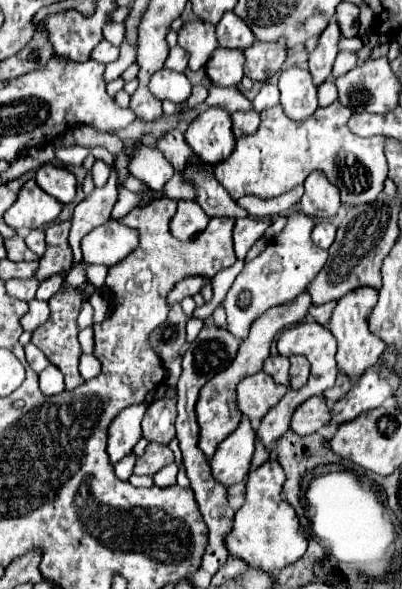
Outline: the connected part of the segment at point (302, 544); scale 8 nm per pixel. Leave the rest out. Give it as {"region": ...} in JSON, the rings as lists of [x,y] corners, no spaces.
{"region":[[[277,459],[265,461],[261,467],[249,473],[246,483],[245,503],[239,511],[235,511],[233,529],[225,537],[225,547],[231,557],[245,561],[249,567],[271,573],[281,571],[283,567],[295,563],[307,549],[307,539],[297,533],[299,521],[293,507],[281,499],[285,473]]]}

